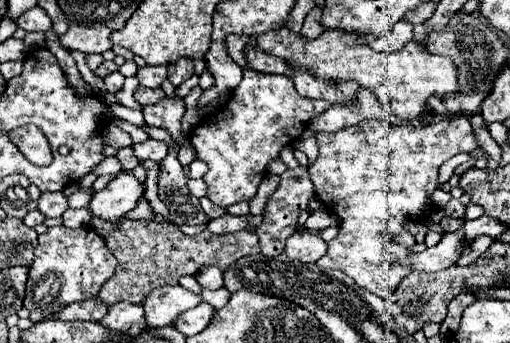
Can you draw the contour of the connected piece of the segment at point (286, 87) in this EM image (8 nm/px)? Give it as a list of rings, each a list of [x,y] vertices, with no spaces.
[[[245,69],[227,105],[205,117],[189,137],[197,159],[209,167],[209,173],[203,177],[207,183],[207,199],[219,207],[229,207],[243,199],[251,201],[257,185],[267,175],[267,165],[279,159],[281,149],[295,143],[307,123],[327,109],[327,101],[301,97],[287,75],[267,75]]]

